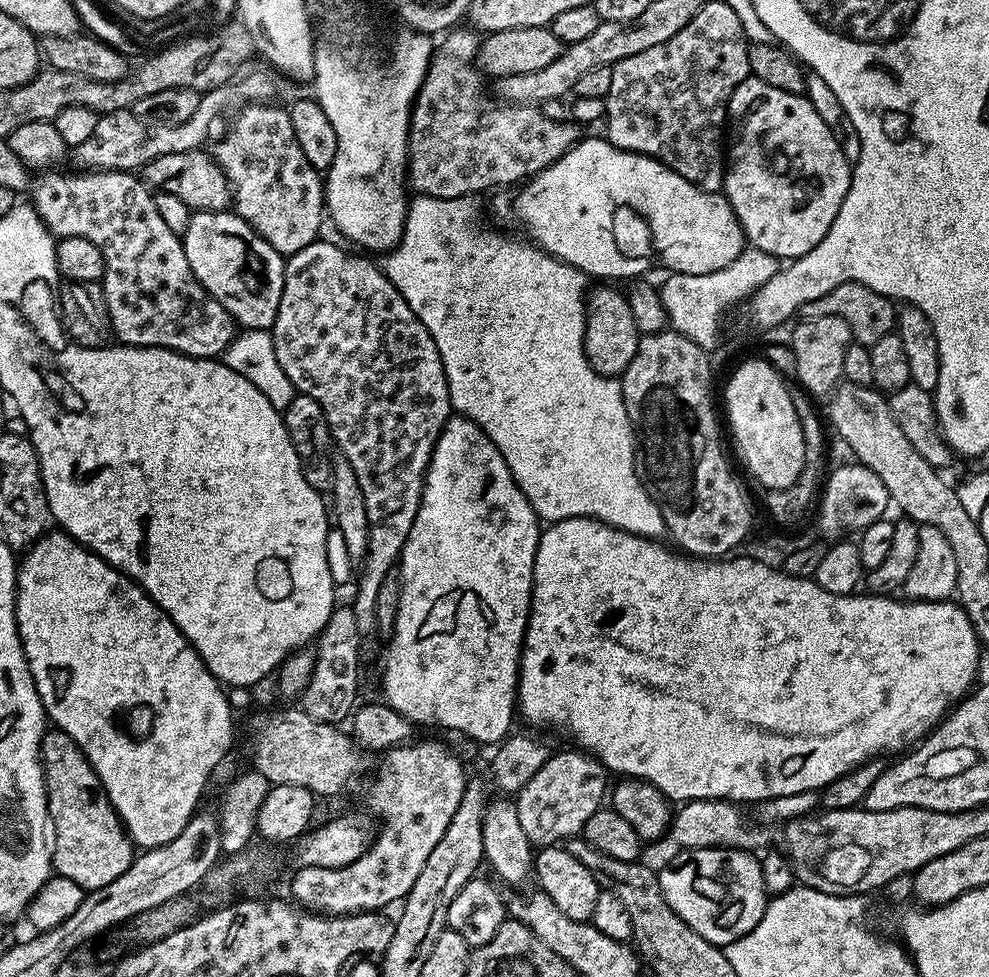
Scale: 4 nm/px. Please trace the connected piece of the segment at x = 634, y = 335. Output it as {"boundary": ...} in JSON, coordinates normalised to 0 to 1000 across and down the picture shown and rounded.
{"boundary":[[[607,293],[598,296],[593,307],[595,333],[590,339],[590,361],[595,364],[596,375],[603,380],[604,386],[623,387],[637,375],[637,366],[645,358],[648,341],[641,330],[641,318],[636,304],[627,300],[623,293]]]}

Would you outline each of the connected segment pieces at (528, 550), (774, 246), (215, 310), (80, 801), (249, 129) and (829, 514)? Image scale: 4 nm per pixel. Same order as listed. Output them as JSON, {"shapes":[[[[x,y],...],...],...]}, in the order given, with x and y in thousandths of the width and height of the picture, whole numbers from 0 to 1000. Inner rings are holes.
{"shapes":[[[[464,424],[454,426],[433,474],[427,514],[423,518],[419,538],[415,538],[415,551],[411,551],[411,559],[404,565],[402,584],[406,600],[406,616],[402,616],[402,633],[400,640],[396,642],[394,648],[396,656],[392,659],[392,672],[388,676],[387,720],[402,727],[402,731],[406,731],[419,743],[430,741],[433,745],[454,745],[455,748],[466,749],[467,752],[474,753],[485,762],[505,763],[519,748],[518,732],[521,734],[524,729],[526,668],[530,665],[534,627],[538,624],[538,589],[547,544],[548,536],[542,523],[536,518],[532,506],[528,506],[524,493],[520,493],[516,477],[512,477],[512,469],[508,469],[504,456],[495,452],[495,448],[478,430],[472,430]]],[[[757,80],[749,84],[736,105],[738,135],[738,167],[732,178],[731,198],[752,237],[752,245],[759,253],[781,260],[791,268],[800,268],[813,262],[839,235],[861,185],[861,168],[851,154],[849,143],[831,125],[827,113],[816,97],[795,96],[775,84]]],[[[81,174],[76,177],[78,180],[49,180],[36,193],[31,193],[32,202],[30,208],[35,213],[40,226],[49,232],[54,243],[60,244],[88,244],[89,247],[95,248],[99,256],[103,256],[105,265],[105,286],[103,288],[103,298],[105,308],[109,314],[109,328],[113,332],[113,344],[116,345],[122,353],[132,354],[134,356],[171,356],[174,360],[182,360],[185,364],[197,364],[199,366],[218,366],[221,365],[232,354],[235,353],[235,347],[241,343],[241,333],[235,327],[226,314],[213,303],[210,298],[202,291],[202,286],[192,276],[192,268],[188,268],[188,256],[186,255],[185,245],[168,227],[164,227],[160,219],[158,202],[152,195],[149,188],[141,179],[132,176],[90,176]]],[[[59,744],[46,748],[40,760],[40,777],[44,783],[44,808],[49,814],[49,838],[51,840],[51,863],[53,865],[53,887],[56,896],[66,897],[84,911],[111,907],[115,899],[127,895],[135,879],[135,865],[129,851],[115,829],[95,784],[85,769]]],[[[279,104],[247,107],[234,120],[229,134],[217,144],[216,159],[235,191],[239,220],[244,221],[265,245],[277,252],[277,256],[290,264],[313,252],[325,241],[324,232],[330,229],[330,210],[325,177],[309,166],[309,158],[305,158],[305,149],[301,149],[301,141],[297,141],[294,114],[281,107]]],[[[860,474],[853,475],[842,483],[840,480],[831,495],[831,507],[827,512],[829,545],[837,555],[845,555],[873,545],[876,538],[892,531],[897,525],[894,523],[900,520],[898,503],[896,497],[892,497],[892,489],[888,489],[888,485],[884,485],[884,481],[880,481],[875,475]]]]}

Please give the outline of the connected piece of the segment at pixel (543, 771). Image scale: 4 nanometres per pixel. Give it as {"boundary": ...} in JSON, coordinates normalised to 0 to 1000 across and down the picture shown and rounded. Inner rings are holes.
{"boundary":[[[589,768],[577,769],[555,773],[554,779],[520,815],[524,841],[528,841],[528,850],[540,866],[559,867],[585,857],[597,833],[612,822],[617,807],[615,787]]]}

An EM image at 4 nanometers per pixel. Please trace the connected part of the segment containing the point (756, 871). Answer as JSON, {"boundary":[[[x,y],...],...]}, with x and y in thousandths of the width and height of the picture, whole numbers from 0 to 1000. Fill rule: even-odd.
{"boundary":[[[702,868],[699,870],[692,870],[687,873],[689,876],[684,876],[671,889],[666,889],[666,899],[668,903],[669,915],[672,917],[673,923],[676,924],[677,930],[681,931],[681,936],[686,940],[690,940],[699,952],[705,953],[715,964],[731,968],[734,966],[741,966],[746,960],[750,960],[754,956],[758,956],[758,952],[762,952],[762,948],[766,948],[766,944],[770,940],[770,936],[777,929],[779,914],[772,909],[770,903],[770,890],[768,889],[768,880],[765,877],[760,877],[756,870],[749,870],[747,868]]]}

